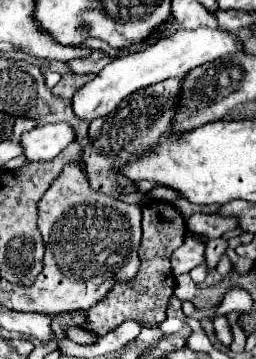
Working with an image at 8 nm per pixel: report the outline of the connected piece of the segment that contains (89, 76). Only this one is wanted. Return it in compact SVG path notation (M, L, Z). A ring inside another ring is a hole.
M66 73L62 75L60 83L52 89L54 95L60 95L60 97L66 97L66 99L72 99L72 95L76 95L76 91L80 87L84 87L88 81L92 81L96 75L94 73L86 73L86 75L76 75L76 73Z

